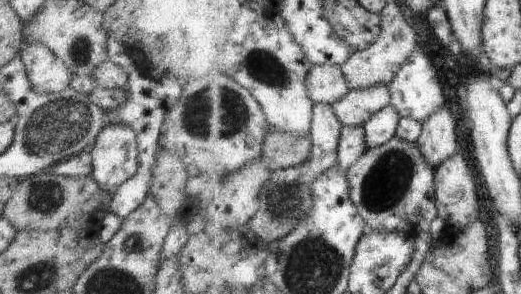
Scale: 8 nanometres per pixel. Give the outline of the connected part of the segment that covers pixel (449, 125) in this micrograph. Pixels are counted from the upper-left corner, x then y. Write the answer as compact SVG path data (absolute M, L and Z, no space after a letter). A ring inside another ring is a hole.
M446 107L436 113L428 123L423 123L423 138L419 146L423 148L428 163L435 167L437 172L440 167L458 153L458 125L452 111Z

